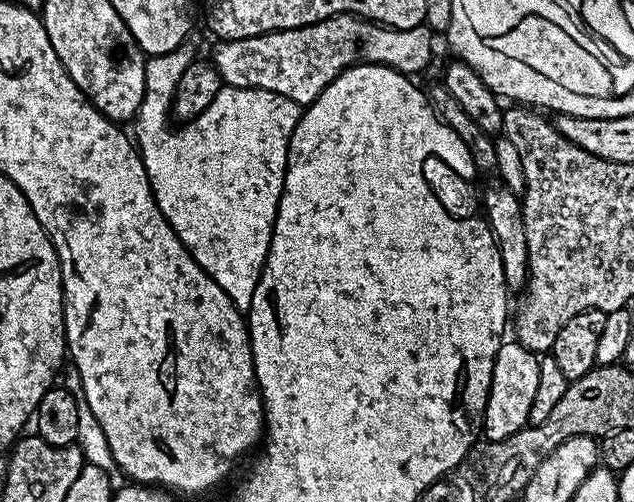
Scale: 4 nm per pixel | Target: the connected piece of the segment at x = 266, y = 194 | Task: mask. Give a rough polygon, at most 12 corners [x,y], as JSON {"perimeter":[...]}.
{"perimeter":[[187,45],[145,61],[162,216],[252,307],[302,108],[221,85],[175,134]]}

